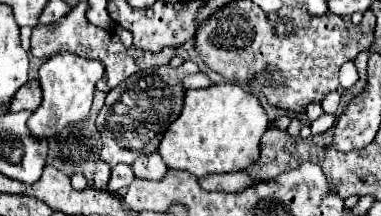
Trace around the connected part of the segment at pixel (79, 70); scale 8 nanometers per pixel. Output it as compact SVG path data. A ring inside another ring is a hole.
M60 52L48 58L38 70L38 82L44 94L40 108L30 116L28 128L34 136L46 138L64 130L66 124L82 120L92 106L92 94L96 82L102 78L104 64L100 60L88 60L70 52Z

